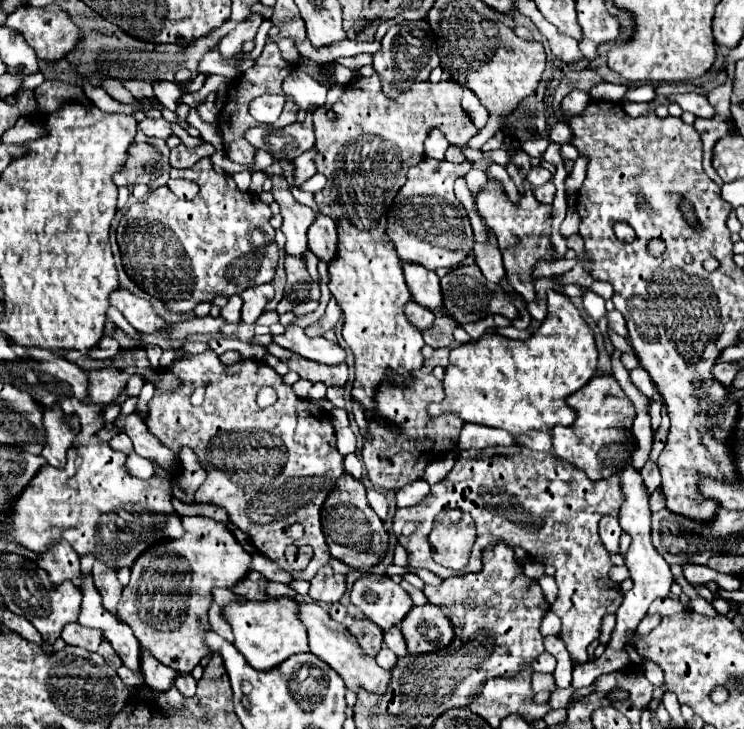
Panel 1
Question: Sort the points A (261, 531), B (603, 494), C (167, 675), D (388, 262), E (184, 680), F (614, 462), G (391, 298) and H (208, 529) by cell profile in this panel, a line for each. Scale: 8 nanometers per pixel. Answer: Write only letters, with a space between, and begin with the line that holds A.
A
B
C
D G
E
F
H

